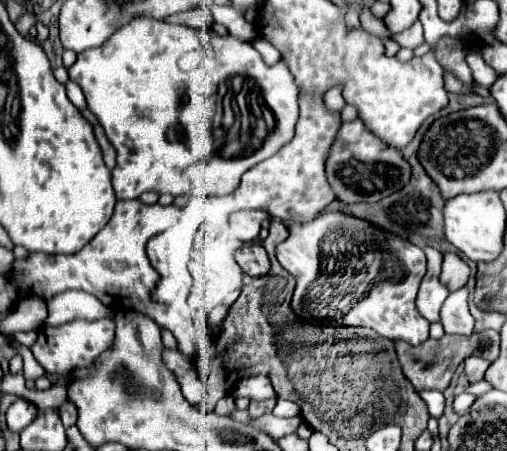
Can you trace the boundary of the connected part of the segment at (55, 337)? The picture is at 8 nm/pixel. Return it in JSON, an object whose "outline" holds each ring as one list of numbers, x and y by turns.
{"outline":[[79,319,39,331,39,337,31,347,31,351,47,373,63,373,63,371,89,367,93,359,109,347,109,343,111,343,111,319,99,319,99,321]]}

